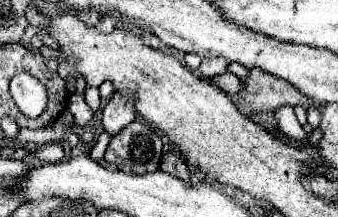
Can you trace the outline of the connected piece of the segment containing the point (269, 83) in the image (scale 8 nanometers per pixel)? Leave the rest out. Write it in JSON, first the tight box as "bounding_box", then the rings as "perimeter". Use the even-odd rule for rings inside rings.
{"bounding_box":[239,68,313,112],"perimeter":[[[251,68],[247,74],[245,92],[239,94],[239,100],[245,102],[249,110],[255,112],[273,112],[281,106],[303,106],[311,108],[313,102],[305,98],[291,82],[281,78],[273,78],[273,74],[265,74],[263,70]]]}

